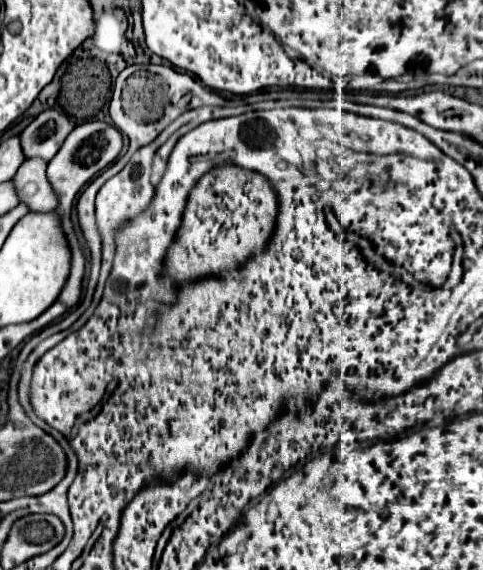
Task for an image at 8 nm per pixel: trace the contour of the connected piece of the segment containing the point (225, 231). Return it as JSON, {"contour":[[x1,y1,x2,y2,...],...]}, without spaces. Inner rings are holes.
{"contour":[[231,165,207,173,191,191,183,225,167,253,167,275,175,281,189,281,211,271,243,267,251,255,261,251,275,215,275,193,259,173]]}

